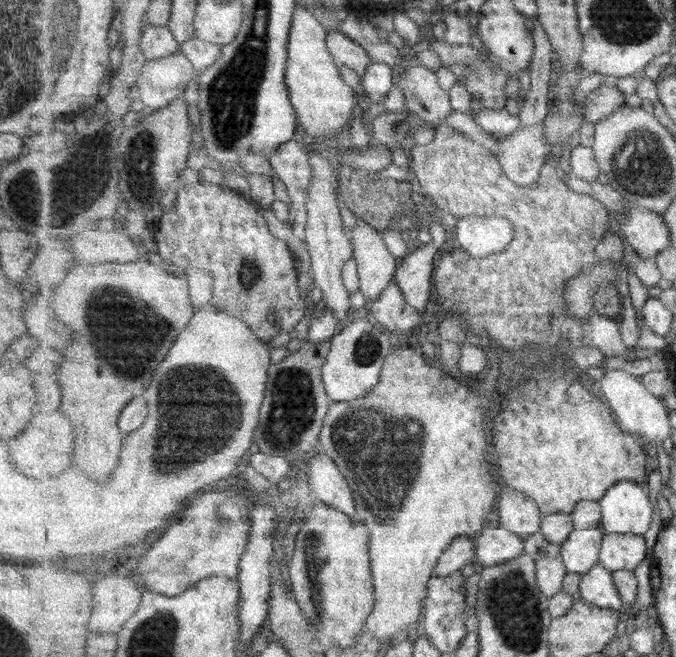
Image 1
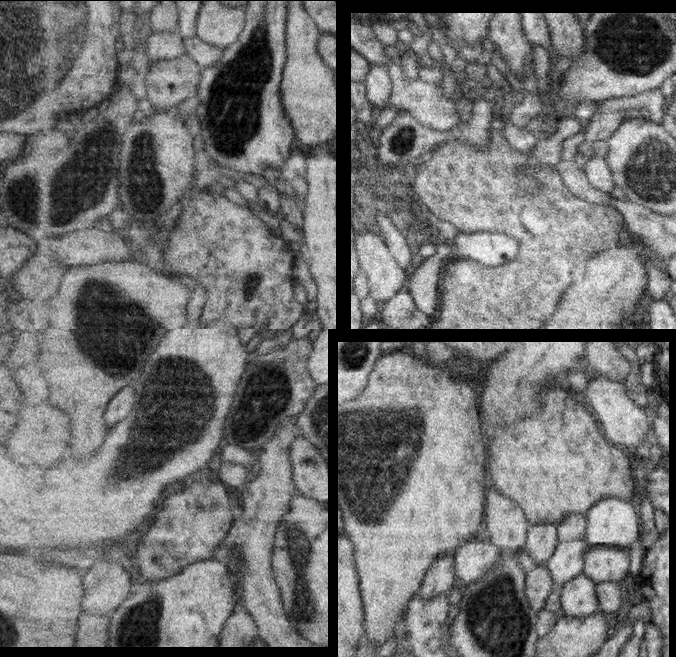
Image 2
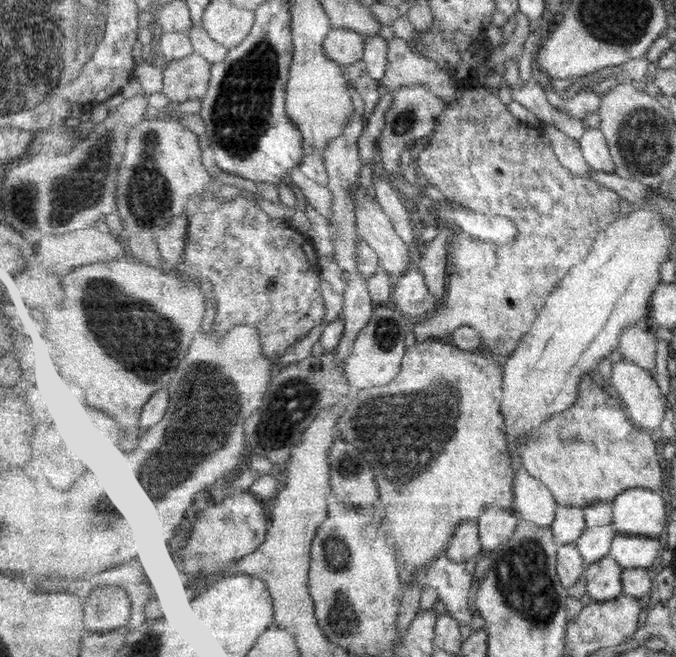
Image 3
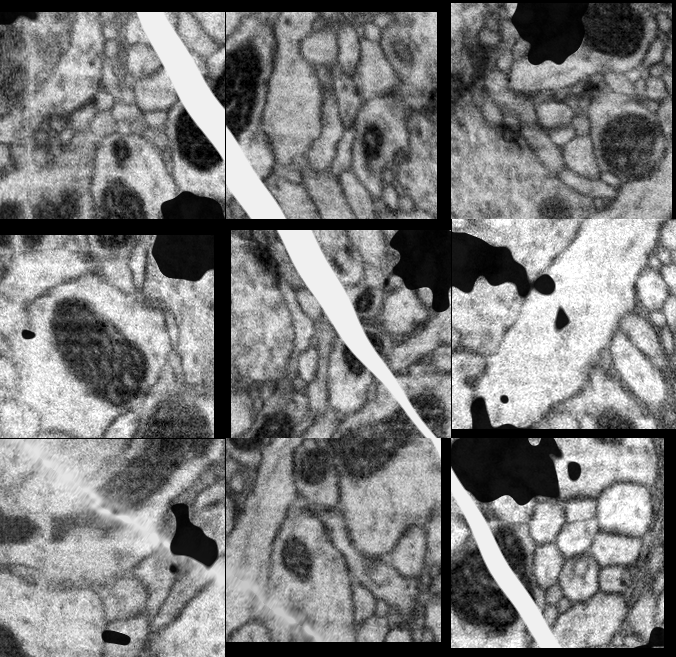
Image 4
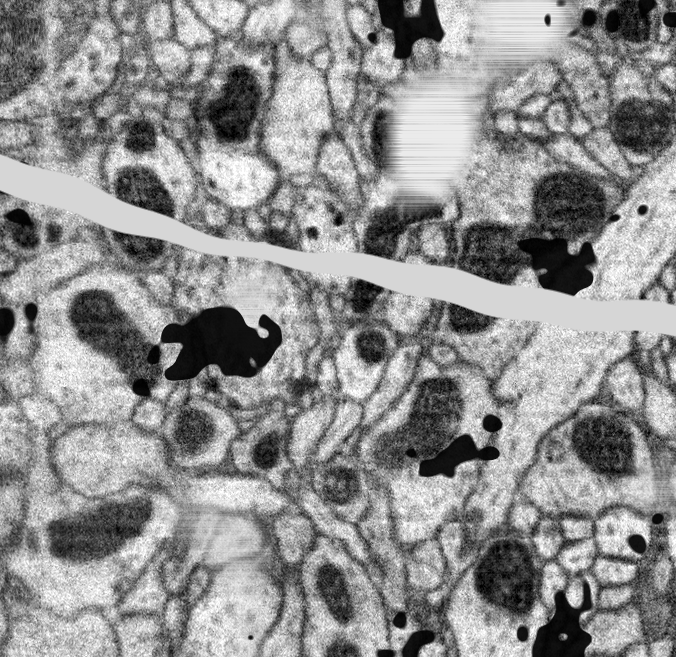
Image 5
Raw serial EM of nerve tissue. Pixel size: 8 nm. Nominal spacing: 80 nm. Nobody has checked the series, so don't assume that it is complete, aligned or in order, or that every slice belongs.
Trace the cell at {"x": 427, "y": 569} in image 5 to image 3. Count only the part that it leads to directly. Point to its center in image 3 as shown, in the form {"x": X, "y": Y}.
{"x": 468, "y": 545}

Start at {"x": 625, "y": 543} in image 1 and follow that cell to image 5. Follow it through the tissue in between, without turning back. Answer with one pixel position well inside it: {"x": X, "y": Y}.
{"x": 611, "y": 572}

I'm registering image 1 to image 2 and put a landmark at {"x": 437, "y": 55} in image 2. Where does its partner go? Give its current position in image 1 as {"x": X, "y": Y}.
{"x": 435, "y": 42}

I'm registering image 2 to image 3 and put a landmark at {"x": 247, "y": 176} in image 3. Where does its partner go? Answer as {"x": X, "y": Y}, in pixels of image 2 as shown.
{"x": 235, "y": 181}

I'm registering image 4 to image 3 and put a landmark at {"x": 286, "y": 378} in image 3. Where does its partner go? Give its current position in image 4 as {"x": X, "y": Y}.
{"x": 271, "y": 401}

